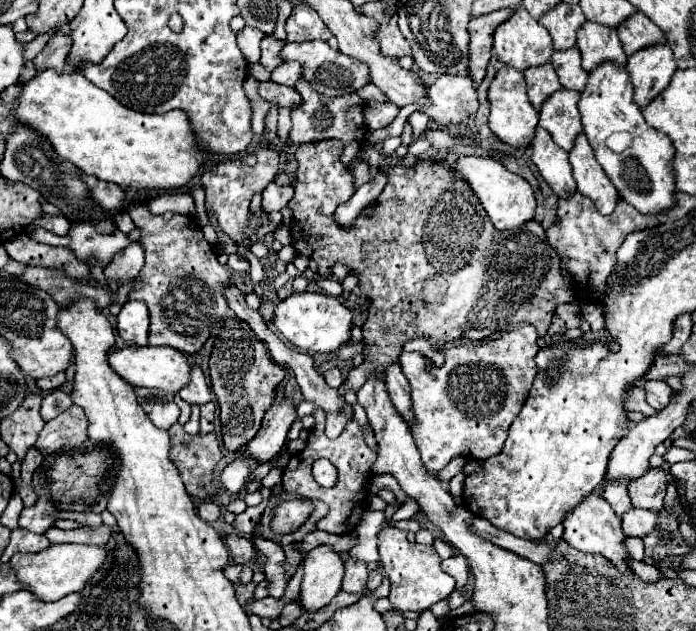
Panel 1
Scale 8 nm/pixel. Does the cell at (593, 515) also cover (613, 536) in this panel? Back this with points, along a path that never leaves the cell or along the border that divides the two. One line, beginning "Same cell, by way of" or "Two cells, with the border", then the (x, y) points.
Same cell, by way of (599, 530)

